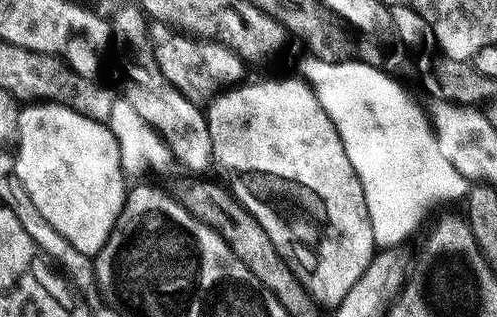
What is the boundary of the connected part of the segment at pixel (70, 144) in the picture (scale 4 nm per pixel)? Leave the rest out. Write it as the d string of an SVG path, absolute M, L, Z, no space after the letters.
M37 103L35 111L35 125L23 125L23 131L17 135L17 147L23 150L23 188L29 193L33 205L37 206L37 211L43 217L46 215L119 215L124 206L127 192L127 179L117 179L117 164L123 161L119 142L114 133L110 130L108 124L95 121L78 112L75 112L67 106L55 104Z

